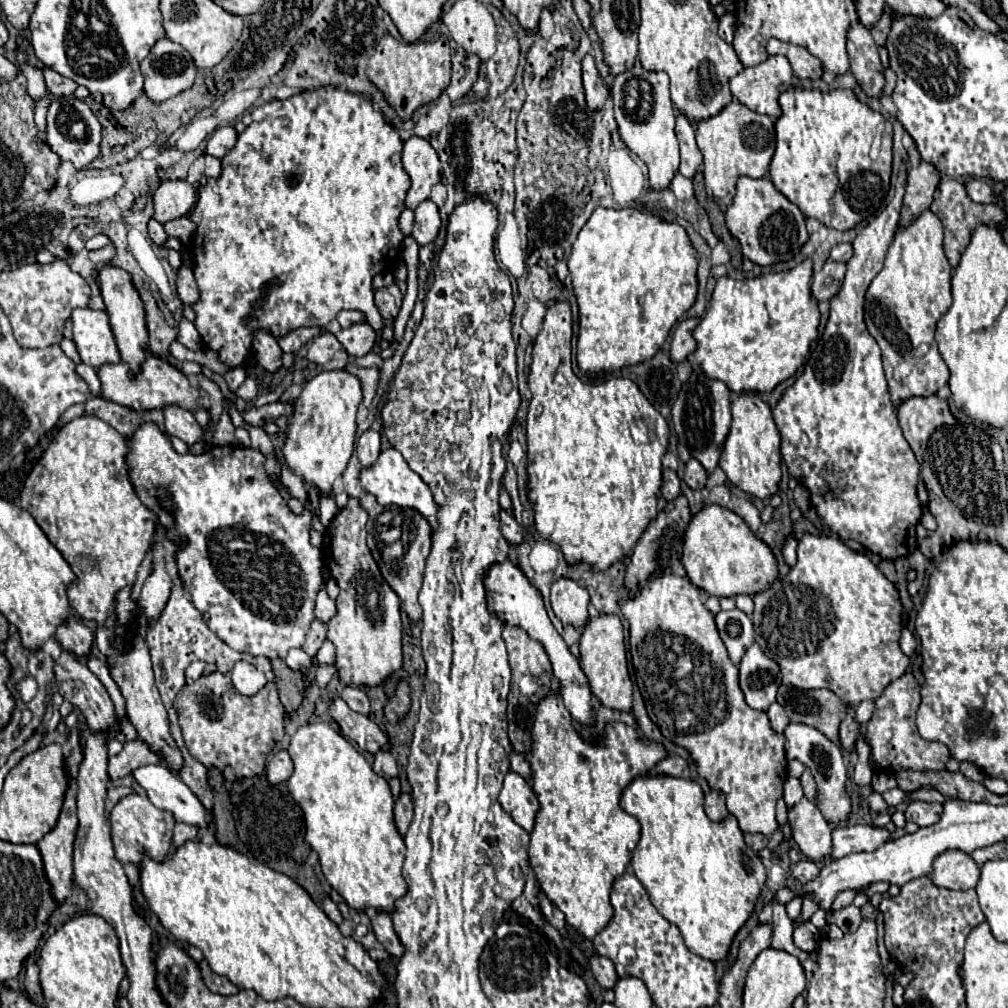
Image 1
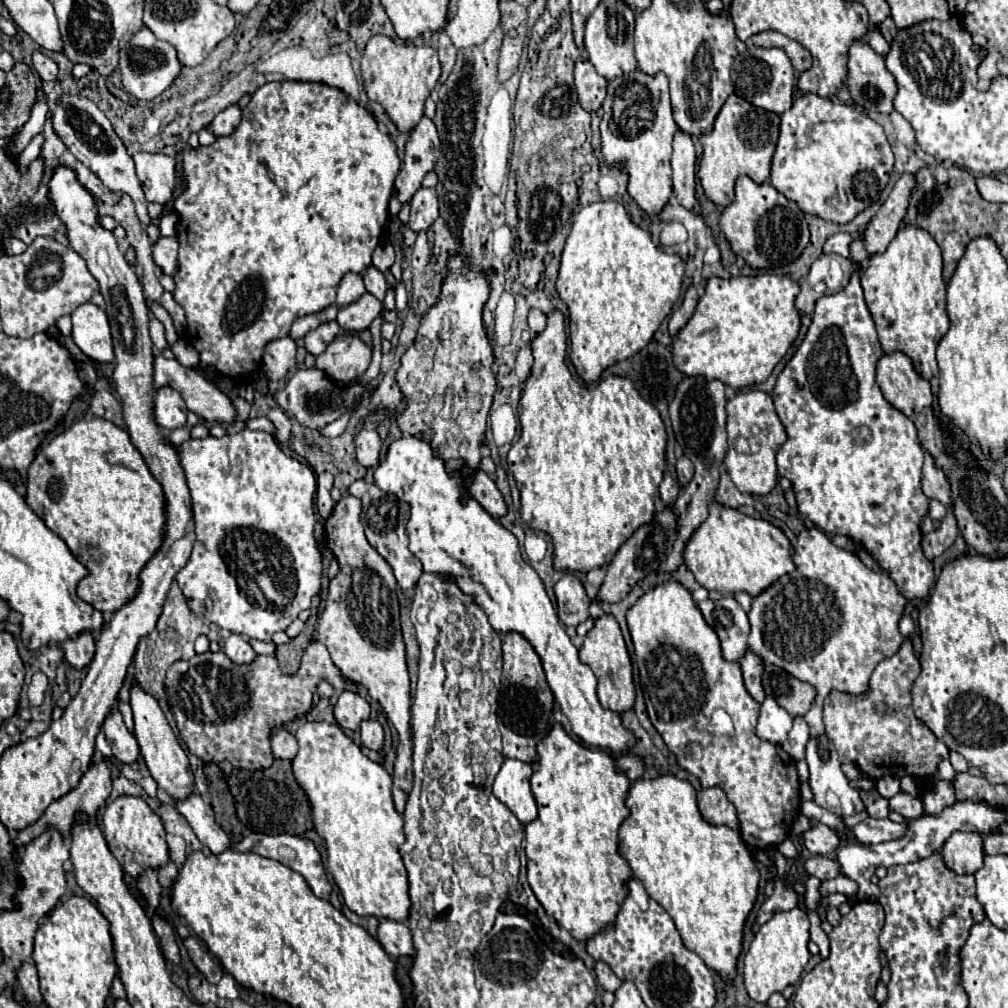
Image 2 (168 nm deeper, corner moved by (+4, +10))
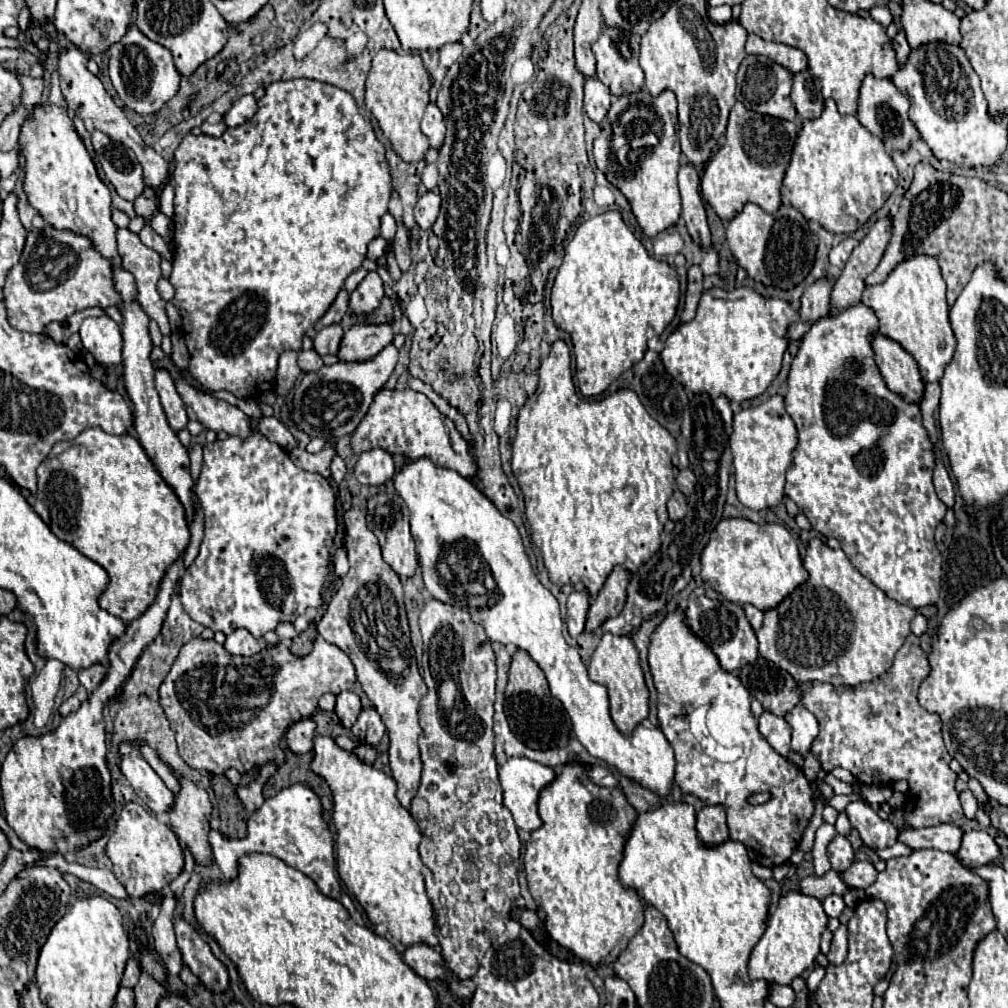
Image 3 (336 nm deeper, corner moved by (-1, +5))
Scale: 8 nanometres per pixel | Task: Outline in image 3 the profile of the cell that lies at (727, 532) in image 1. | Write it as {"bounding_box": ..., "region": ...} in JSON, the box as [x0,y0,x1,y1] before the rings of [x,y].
{"bounding_box":[701,518,807,612],"region":[[[723,518],[711,532],[705,550],[701,552],[701,578],[729,602],[753,604],[755,608],[767,612],[779,606],[779,602],[783,602],[783,598],[787,598],[791,590],[795,590],[807,580],[807,570],[803,568],[795,538],[781,524],[759,526],[745,518]]]}

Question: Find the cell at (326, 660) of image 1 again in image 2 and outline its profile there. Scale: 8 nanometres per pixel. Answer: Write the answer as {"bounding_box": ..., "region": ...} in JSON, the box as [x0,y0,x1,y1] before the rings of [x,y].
{"bounding_box":[166,641,352,769],"region":[[[312,641],[304,651],[296,675],[286,677],[276,657],[258,655],[250,665],[234,665],[222,651],[194,655],[190,661],[176,661],[166,673],[166,695],[188,751],[204,763],[228,759],[234,769],[264,769],[274,757],[270,751],[270,733],[274,725],[284,725],[302,717],[312,707],[318,681],[326,679],[336,689],[352,689],[332,663],[326,645]]]}

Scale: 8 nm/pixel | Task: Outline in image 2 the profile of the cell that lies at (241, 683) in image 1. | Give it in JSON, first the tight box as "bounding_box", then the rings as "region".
{"bounding_box":[224,635,256,665],"region":[[[230,635],[224,643],[224,653],[236,665],[250,665],[256,659],[254,649],[248,645],[248,641],[242,635]]]}

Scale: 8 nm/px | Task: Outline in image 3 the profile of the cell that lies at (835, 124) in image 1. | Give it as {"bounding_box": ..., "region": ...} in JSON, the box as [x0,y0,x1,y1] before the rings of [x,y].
{"bounding_box":[781,100,897,236],"region":[[[827,100],[825,110],[817,120],[803,122],[803,128],[793,148],[791,164],[781,186],[781,196],[783,202],[795,206],[795,210],[799,210],[807,220],[817,220],[825,230],[833,234],[849,236],[857,232],[885,204],[885,200],[893,194],[895,188],[897,168],[891,156],[885,152],[883,142],[867,128],[863,128],[855,116],[839,114],[835,102]]]}

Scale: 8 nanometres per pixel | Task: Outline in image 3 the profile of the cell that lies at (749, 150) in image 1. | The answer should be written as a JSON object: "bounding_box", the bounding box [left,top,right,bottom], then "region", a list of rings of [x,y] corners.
{"bounding_box":[701,102,799,222],"region":[[[735,102],[729,114],[725,144],[701,174],[701,194],[723,222],[735,218],[747,202],[761,206],[767,214],[775,214],[775,210],[779,210],[781,182],[791,162],[797,132],[799,126],[795,122],[763,116],[747,110],[741,102]]]}

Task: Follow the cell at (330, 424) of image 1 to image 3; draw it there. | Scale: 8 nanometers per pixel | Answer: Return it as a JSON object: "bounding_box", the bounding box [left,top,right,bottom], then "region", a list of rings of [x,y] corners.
{"bounding_box":[337,324,395,362],"region":[[[355,324],[345,332],[337,356],[345,362],[369,360],[391,344],[393,336],[395,332],[391,324]]]}

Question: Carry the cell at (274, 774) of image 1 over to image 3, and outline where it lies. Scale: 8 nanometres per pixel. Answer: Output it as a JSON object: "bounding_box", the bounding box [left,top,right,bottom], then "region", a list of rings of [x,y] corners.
{"bounding_box":[285,718,315,754],"region":[[[305,718],[303,722],[295,722],[289,732],[285,734],[287,736],[287,746],[291,752],[295,754],[305,754],[313,748],[313,740],[315,740],[315,720],[313,718]]]}

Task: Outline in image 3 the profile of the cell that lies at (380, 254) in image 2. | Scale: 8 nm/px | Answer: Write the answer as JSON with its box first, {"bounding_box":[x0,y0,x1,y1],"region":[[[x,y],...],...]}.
{"bounding_box":[421,102,445,148],"region":[[[429,102],[421,120],[421,132],[429,138],[429,144],[435,148],[441,148],[443,138],[445,138],[445,122],[443,122],[443,114],[437,108],[437,104]]]}

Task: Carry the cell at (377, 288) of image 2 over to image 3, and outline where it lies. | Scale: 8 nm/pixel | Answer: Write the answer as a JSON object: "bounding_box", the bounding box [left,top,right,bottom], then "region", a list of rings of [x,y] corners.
{"bounding_box":[367,236,387,262],"region":[[[377,236],[375,240],[371,240],[369,250],[367,250],[367,256],[375,262],[377,258],[381,258],[381,256],[385,254],[385,246],[387,246],[387,240],[385,240],[385,238],[381,238],[381,236]]]}

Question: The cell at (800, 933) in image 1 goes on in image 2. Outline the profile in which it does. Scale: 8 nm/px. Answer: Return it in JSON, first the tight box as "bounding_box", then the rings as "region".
{"bounding_box":[744,907,810,1003],"region":[[[798,907],[792,911],[776,913],[758,929],[744,959],[744,987],[752,1001],[766,1003],[772,993],[782,993],[788,985],[796,985],[800,981],[800,975],[810,959],[810,951],[806,947],[810,941],[808,929],[808,915]]]}

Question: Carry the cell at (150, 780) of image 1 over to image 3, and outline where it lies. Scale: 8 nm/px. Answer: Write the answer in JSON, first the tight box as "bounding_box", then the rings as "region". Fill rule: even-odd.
{"bounding_box":[209,784,341,900],"region":[[[291,784],[279,790],[275,796],[265,798],[263,806],[256,810],[247,821],[247,836],[241,839],[229,839],[221,836],[217,830],[211,830],[209,842],[213,848],[213,860],[223,872],[223,878],[229,882],[237,876],[239,858],[253,852],[271,854],[283,860],[287,866],[297,868],[299,872],[313,878],[319,890],[339,900],[341,884],[337,878],[336,859],[333,847],[334,836],[329,824],[323,818],[323,808],[319,796],[307,784]],[[297,852],[297,854],[295,854]]]}

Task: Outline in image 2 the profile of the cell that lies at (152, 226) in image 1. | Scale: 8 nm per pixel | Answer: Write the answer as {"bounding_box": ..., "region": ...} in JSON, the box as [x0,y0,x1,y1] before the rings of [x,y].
{"bounding_box":[52,93,152,225],"region":[[[64,93],[62,97],[58,97],[56,109],[52,111],[52,125],[54,125],[56,135],[68,147],[68,151],[78,161],[82,161],[90,171],[94,171],[108,189],[128,193],[132,197],[134,205],[136,205],[136,213],[138,213],[140,223],[150,225],[152,219],[148,215],[148,201],[144,199],[140,181],[138,181],[138,177],[134,173],[134,161],[126,153],[126,147],[120,141],[120,137],[114,133],[108,117],[96,107],[96,103],[92,103],[90,99],[80,97],[80,95]]]}

